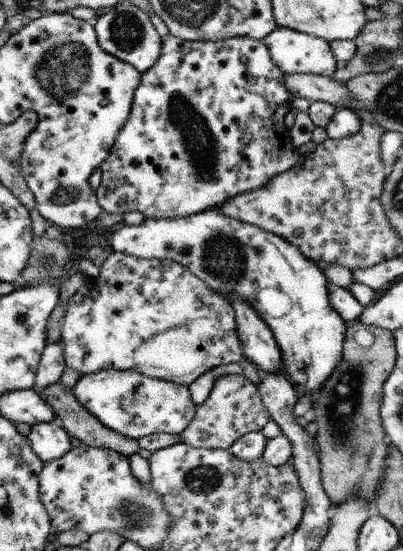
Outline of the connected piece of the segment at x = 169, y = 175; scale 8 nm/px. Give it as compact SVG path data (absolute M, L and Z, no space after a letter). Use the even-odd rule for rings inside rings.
M171 34L163 37L163 47L157 63L141 74L141 83L135 90L133 105L128 117L127 125L119 133L116 143L112 147L109 157L100 165L102 171L99 190L101 207L107 213L131 213L138 211L145 219L175 219L197 215L209 208L221 206L227 199L233 199L236 195L255 191L257 187L265 187L269 179L275 175L289 171L289 167L295 167L302 156L298 148L293 145L290 129L285 124L285 115L293 108L289 89L285 87L285 74L273 63L267 46L263 40L257 41L250 37L233 37L223 41L181 41Z

